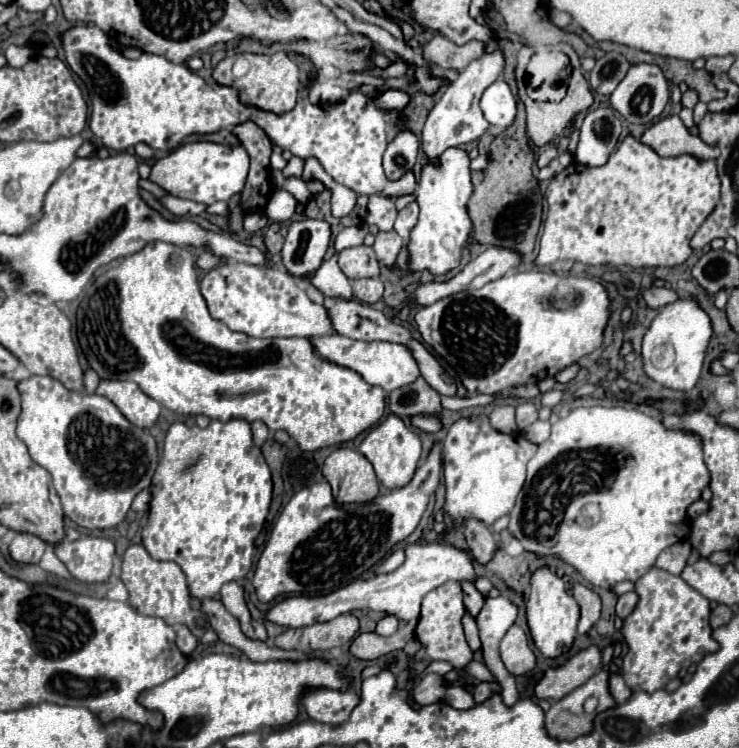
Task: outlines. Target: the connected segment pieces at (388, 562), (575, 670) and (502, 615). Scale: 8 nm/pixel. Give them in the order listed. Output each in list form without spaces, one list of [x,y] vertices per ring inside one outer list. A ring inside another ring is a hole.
[[[396,549],[394,553],[390,553],[376,569],[376,573],[392,573],[396,567],[400,567],[405,561],[405,553],[402,549]]]
[[[592,645],[584,651],[580,651],[578,655],[574,655],[572,659],[568,659],[568,663],[564,667],[548,669],[536,681],[534,695],[538,699],[548,699],[548,697],[562,699],[576,687],[584,685],[596,673],[600,663],[602,663],[602,655],[600,655],[598,647]]]
[[[486,597],[482,611],[476,615],[480,641],[482,641],[482,655],[486,667],[496,675],[502,687],[502,699],[510,707],[518,701],[518,689],[514,675],[504,667],[500,659],[500,639],[516,621],[516,607],[506,597]]]

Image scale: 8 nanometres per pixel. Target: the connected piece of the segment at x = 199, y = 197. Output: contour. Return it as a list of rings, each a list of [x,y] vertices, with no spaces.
[[[210,141],[184,143],[168,157],[158,159],[152,167],[150,181],[164,187],[170,195],[180,199],[192,199],[204,205],[216,201],[228,201],[232,195],[240,195],[248,175],[248,153],[240,145],[218,145]]]

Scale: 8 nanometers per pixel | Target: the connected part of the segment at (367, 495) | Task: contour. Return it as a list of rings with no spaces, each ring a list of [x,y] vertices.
[[[346,445],[326,457],[322,475],[332,485],[336,503],[366,503],[378,495],[378,479],[370,461]]]

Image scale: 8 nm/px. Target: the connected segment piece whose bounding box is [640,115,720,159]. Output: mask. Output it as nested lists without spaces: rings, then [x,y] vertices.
[[[668,115],[656,121],[652,127],[644,131],[640,141],[652,147],[660,157],[688,153],[698,159],[716,159],[720,155],[718,147],[704,143],[698,135],[692,135],[678,115]]]

